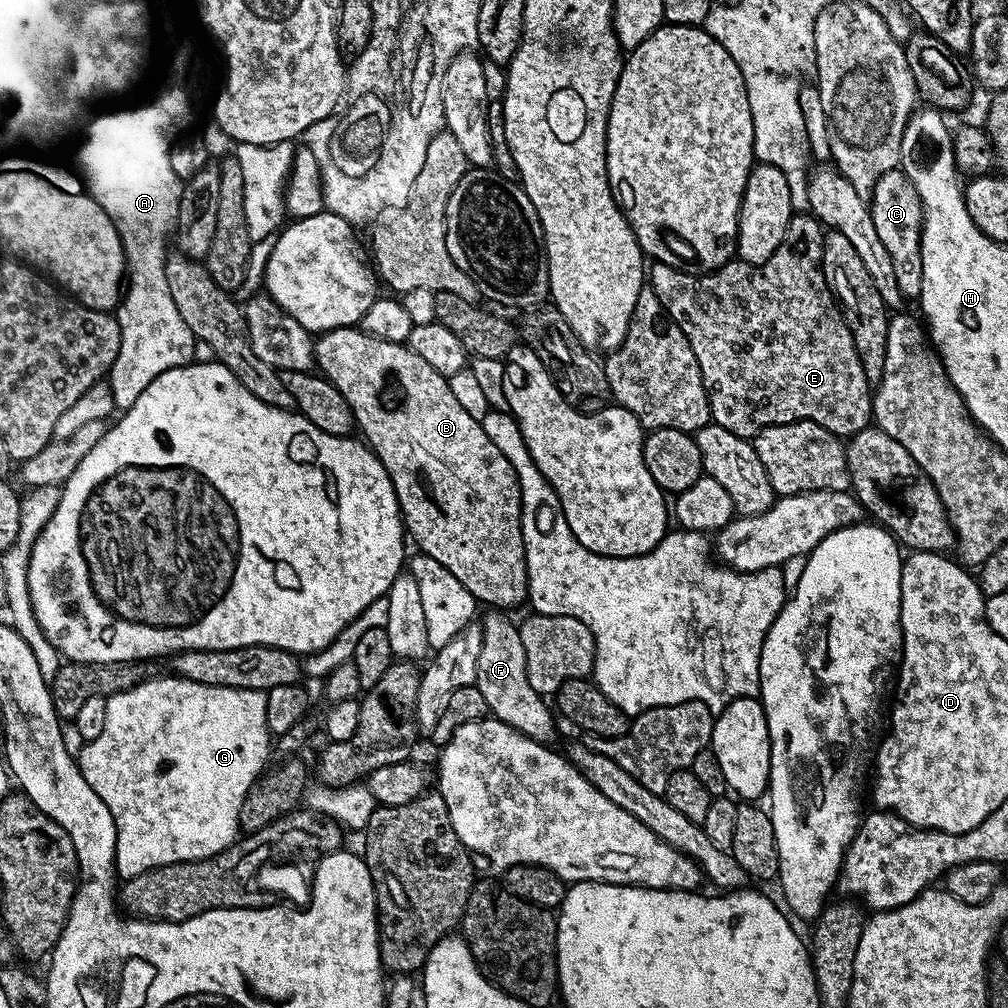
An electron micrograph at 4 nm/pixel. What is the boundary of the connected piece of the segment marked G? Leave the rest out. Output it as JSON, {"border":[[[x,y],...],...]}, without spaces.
{"border":[[[175,674],[167,675],[143,680],[122,694],[107,697],[108,713],[102,734],[87,741],[78,752],[86,782],[94,786],[94,794],[114,814],[116,874],[124,880],[167,864],[205,860],[236,843],[242,832],[242,802],[265,771],[268,750],[270,754],[265,693],[206,686]]]}

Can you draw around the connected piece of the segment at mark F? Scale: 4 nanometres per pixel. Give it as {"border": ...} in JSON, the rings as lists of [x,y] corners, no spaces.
{"border":[[[492,610],[487,614],[488,616],[480,622],[483,630],[482,653],[478,654],[475,686],[480,689],[489,713],[495,719],[519,730],[534,741],[551,743],[554,736],[555,715],[549,703],[529,682],[526,650],[523,649],[520,629],[514,620],[512,622],[504,617],[507,615],[499,611]]]}

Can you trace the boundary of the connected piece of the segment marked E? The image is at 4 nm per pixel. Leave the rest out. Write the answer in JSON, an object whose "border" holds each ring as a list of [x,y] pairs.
{"border":[[[796,214],[788,223],[786,238],[782,242],[782,246],[778,246],[778,250],[774,250],[774,254],[765,264],[747,264],[745,260],[733,258],[716,271],[703,274],[659,262],[651,265],[653,268],[650,287],[654,290],[654,294],[658,294],[662,306],[668,311],[672,321],[680,327],[682,334],[686,334],[686,338],[690,342],[690,350],[694,350],[694,358],[698,358],[698,366],[704,379],[704,388],[708,392],[708,405],[712,411],[711,423],[730,430],[730,434],[755,438],[763,428],[768,428],[771,424],[789,424],[799,420],[809,420],[826,430],[830,430],[835,436],[850,438],[856,432],[862,431],[873,423],[873,389],[862,370],[862,362],[858,358],[854,338],[844,321],[844,313],[840,305],[836,303],[836,297],[832,295],[824,277],[822,254],[824,253],[825,235],[825,229],[815,216]]]}

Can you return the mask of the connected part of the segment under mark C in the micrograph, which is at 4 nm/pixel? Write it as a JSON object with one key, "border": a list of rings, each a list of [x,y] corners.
{"border":[[[897,167],[878,178],[870,193],[870,207],[874,230],[878,230],[878,238],[882,238],[882,246],[886,246],[886,252],[890,254],[901,297],[919,297],[922,290],[920,231],[924,225],[924,203],[918,198],[918,190],[914,190],[910,178]]]}

